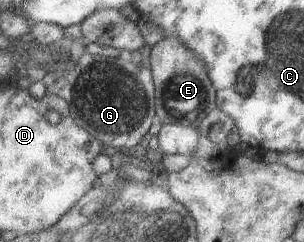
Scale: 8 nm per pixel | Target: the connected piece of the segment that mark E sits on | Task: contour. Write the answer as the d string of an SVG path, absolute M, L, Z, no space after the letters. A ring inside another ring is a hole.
M176 38L162 39L151 48L151 64L155 86L157 89L157 117L163 125L169 123L192 124L199 128L204 118L218 107L217 89L212 83L207 67L203 64L200 54L193 53Z

